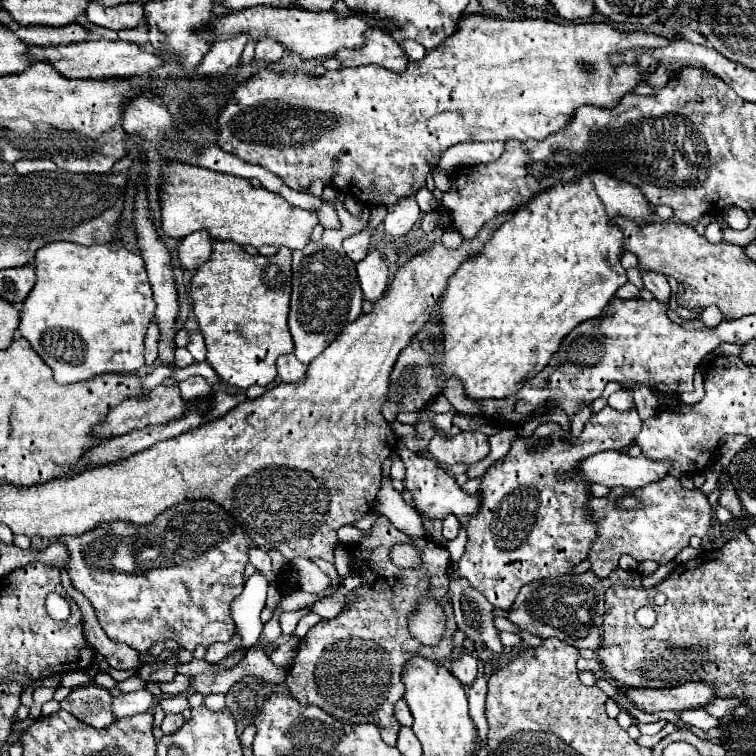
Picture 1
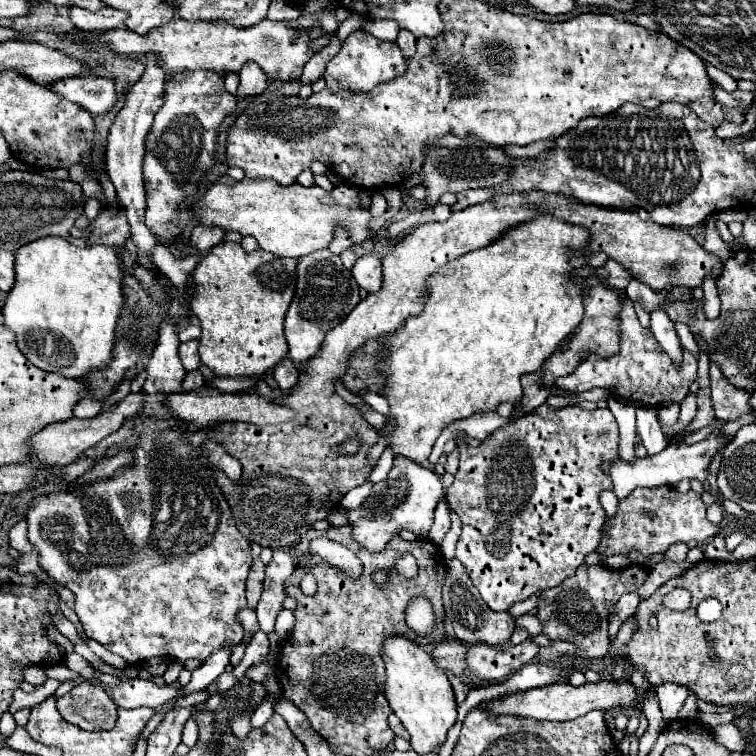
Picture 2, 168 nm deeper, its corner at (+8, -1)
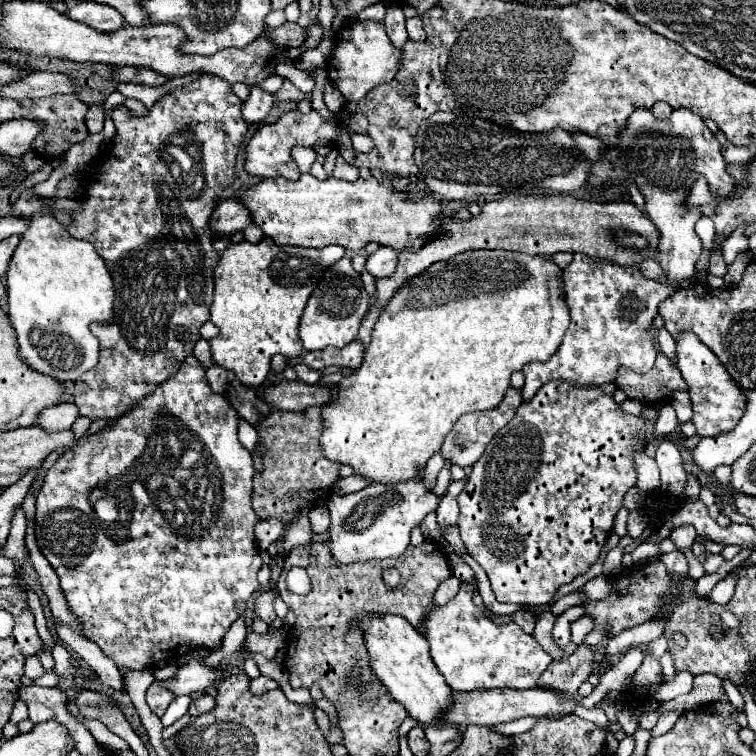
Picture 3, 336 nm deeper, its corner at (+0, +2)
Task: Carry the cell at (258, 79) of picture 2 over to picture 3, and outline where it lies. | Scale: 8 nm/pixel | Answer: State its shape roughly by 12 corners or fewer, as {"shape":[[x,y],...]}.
{"shape":[[250,87],[242,105],[246,123],[260,123],[272,107],[274,95]]}

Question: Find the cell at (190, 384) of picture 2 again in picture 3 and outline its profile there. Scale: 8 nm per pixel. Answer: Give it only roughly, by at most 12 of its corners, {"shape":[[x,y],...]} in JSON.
{"shape":[[220,365],[206,369],[208,385],[222,393],[226,385],[226,369]]}

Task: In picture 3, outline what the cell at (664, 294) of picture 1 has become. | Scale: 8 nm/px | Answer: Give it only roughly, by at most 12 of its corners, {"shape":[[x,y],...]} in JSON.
{"shape":[[690,331],[676,339],[696,433],[732,431],[746,395]]}

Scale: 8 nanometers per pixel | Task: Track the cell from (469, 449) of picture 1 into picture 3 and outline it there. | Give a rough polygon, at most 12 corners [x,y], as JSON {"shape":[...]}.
{"shape":[[546,383],[458,495],[496,601],[586,573],[642,417]]}

